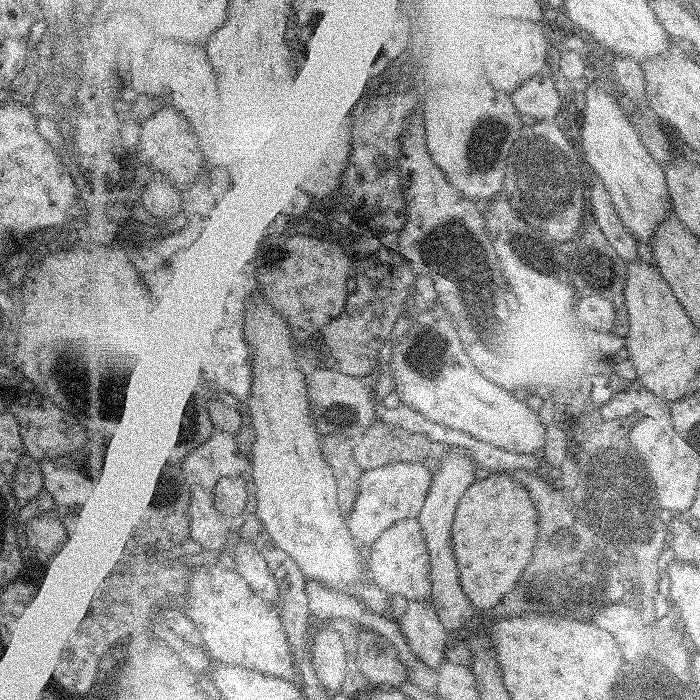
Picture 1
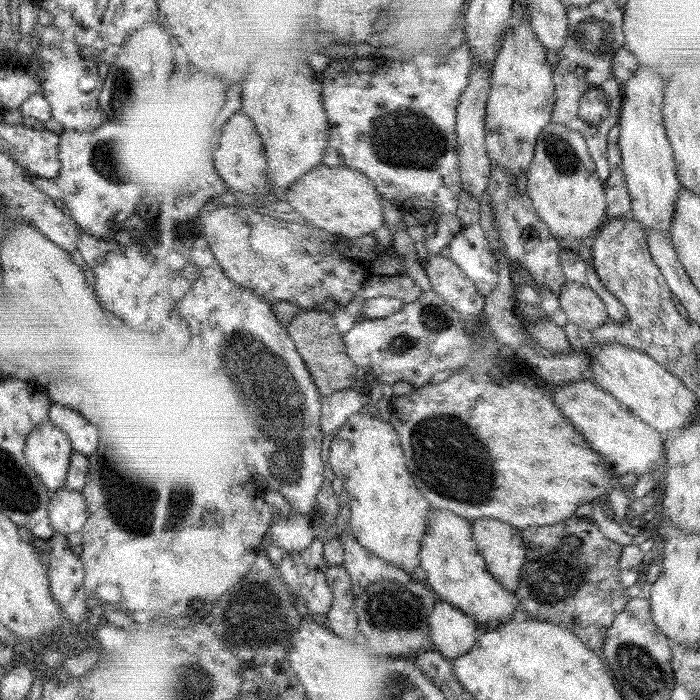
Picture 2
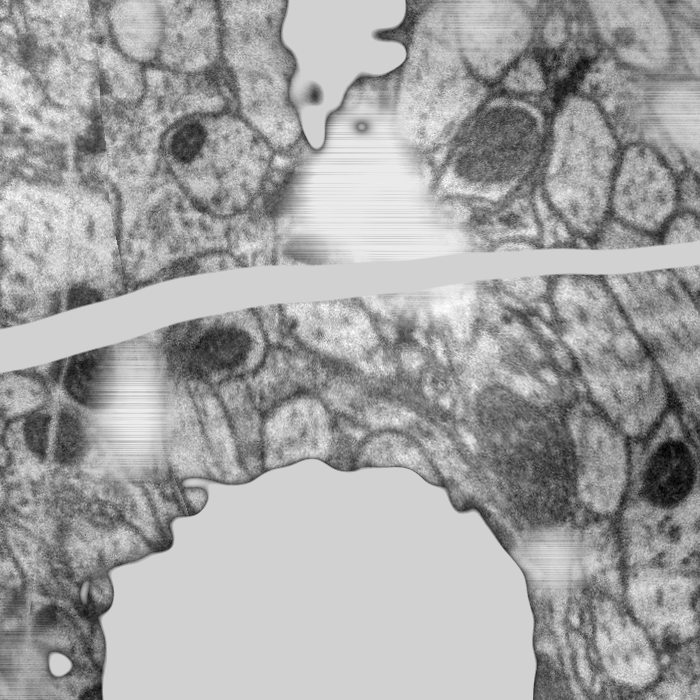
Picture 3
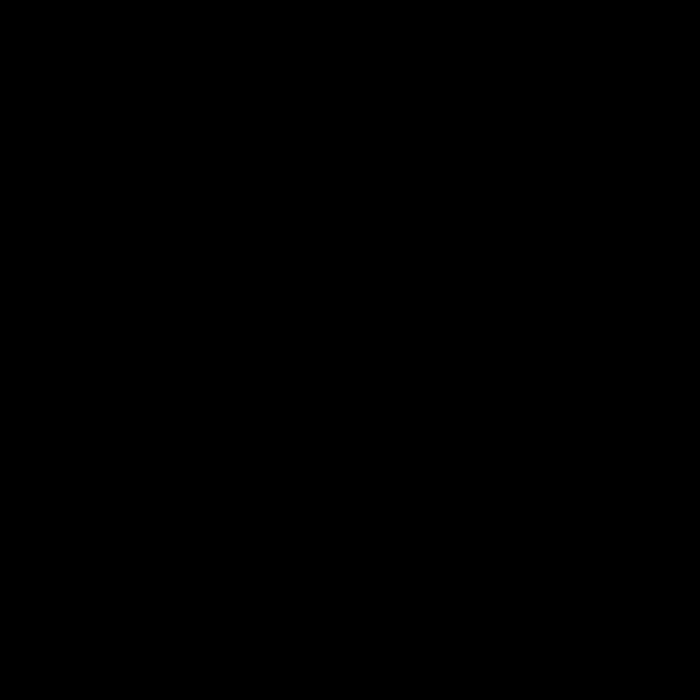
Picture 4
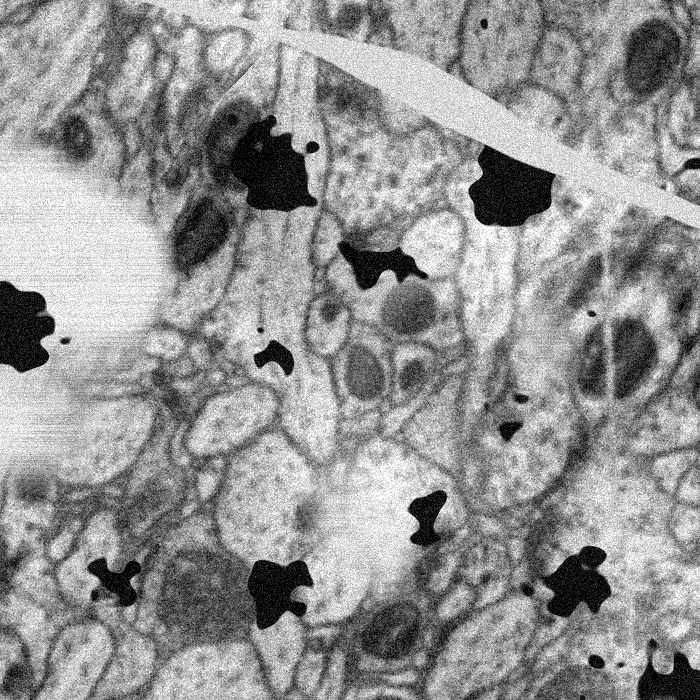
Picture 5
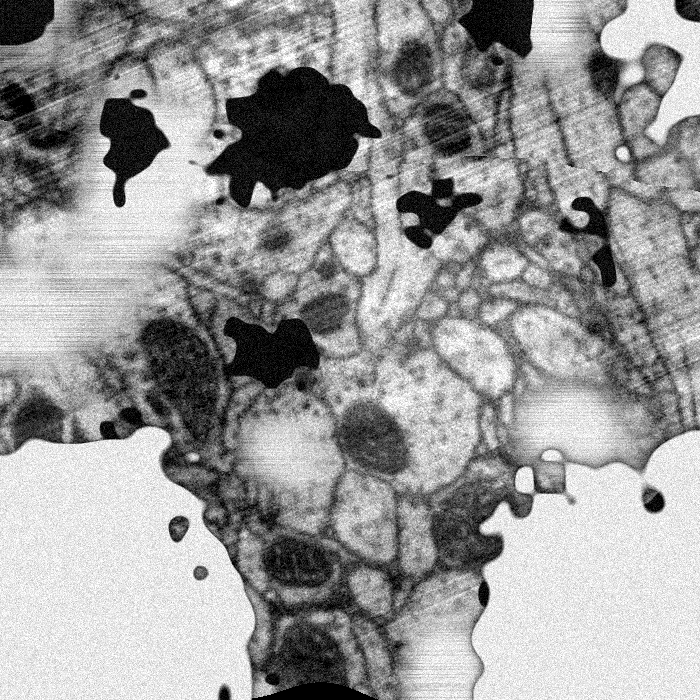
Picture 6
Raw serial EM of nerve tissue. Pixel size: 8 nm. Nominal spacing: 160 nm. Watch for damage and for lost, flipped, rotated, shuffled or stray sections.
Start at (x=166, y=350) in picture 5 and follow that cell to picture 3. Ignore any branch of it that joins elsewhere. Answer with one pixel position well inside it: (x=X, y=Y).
(x=528, y=282)

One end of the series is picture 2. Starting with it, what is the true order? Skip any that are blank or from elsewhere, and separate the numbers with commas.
2, 6, 5, 1, 3

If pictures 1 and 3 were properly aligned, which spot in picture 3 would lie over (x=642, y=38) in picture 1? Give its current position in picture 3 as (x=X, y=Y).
(x=624, y=18)

